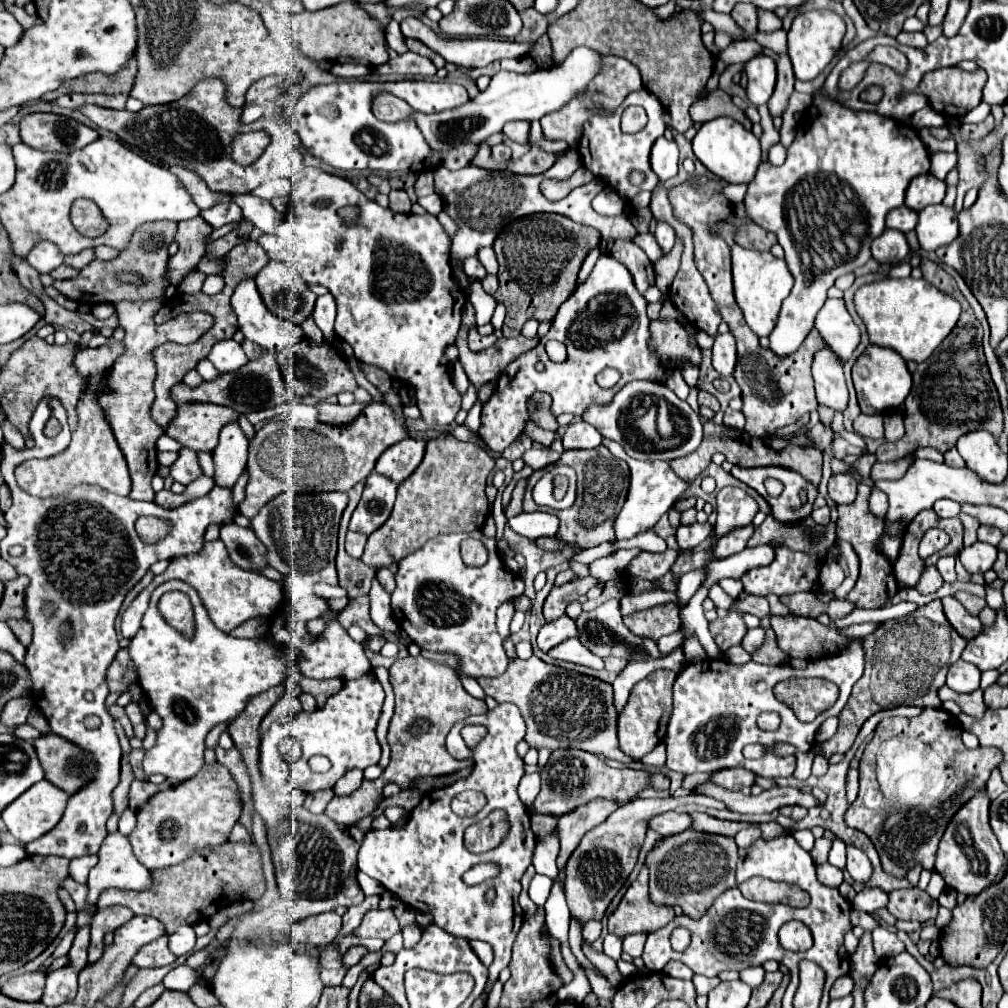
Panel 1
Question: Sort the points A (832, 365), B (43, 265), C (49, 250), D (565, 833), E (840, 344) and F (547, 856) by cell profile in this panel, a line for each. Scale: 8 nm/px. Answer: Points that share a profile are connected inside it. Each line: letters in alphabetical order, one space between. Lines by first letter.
A
B C
D
E
F

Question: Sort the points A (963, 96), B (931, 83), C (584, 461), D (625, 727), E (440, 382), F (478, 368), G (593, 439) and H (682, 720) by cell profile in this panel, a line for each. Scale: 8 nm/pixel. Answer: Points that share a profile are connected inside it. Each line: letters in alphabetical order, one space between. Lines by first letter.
A B
C
D
E
F
G
H

